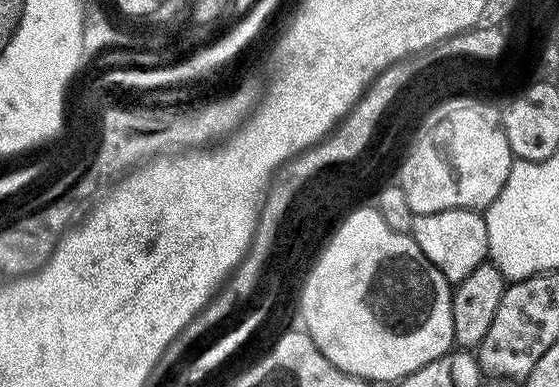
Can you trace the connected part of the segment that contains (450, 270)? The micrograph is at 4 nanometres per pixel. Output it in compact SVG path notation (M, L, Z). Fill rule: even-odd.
M471 208L443 210L435 214L414 215L411 229L413 240L427 254L433 263L450 282L467 278L475 266L486 263L489 254L487 226L485 217L480 211Z

